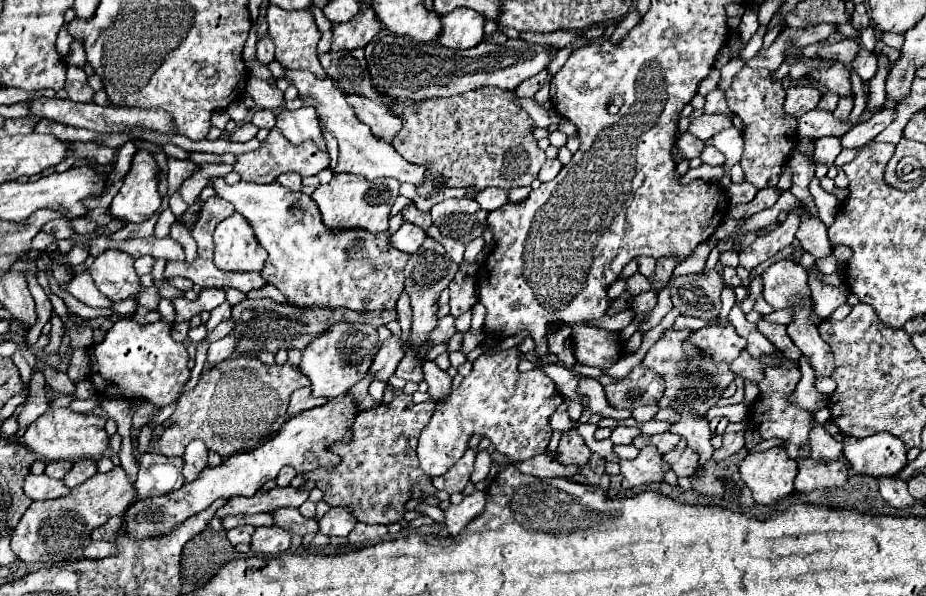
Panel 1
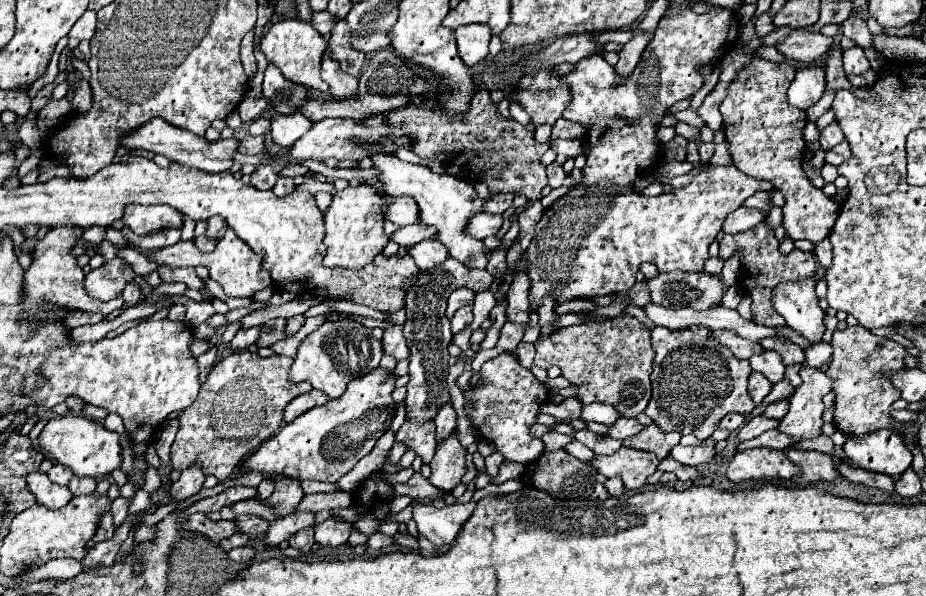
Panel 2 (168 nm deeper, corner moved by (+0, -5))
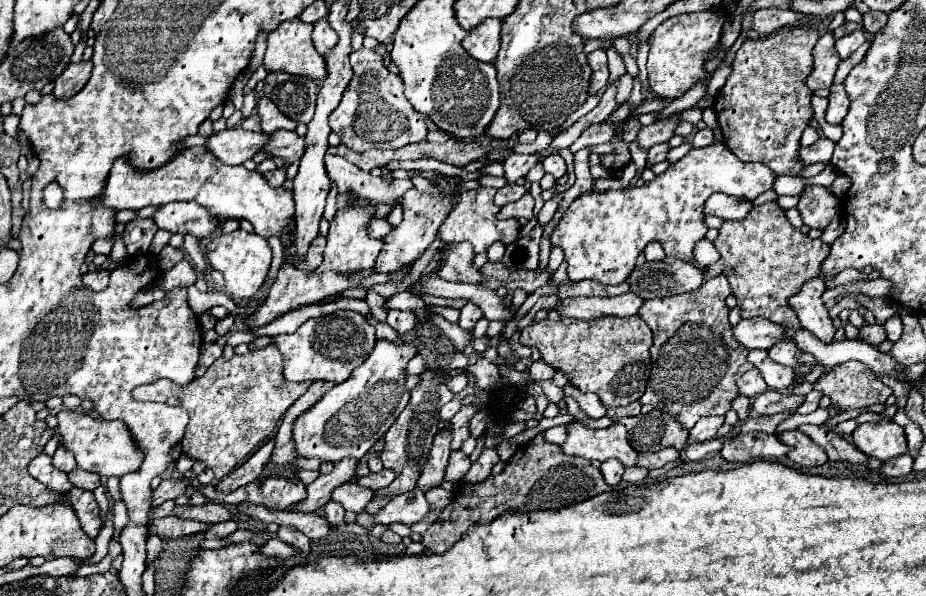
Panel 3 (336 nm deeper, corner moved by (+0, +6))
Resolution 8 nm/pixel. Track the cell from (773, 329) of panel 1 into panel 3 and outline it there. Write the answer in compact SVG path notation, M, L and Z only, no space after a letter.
M780 341L778 345L772 345L768 349L768 355L776 363L782 363L782 365L788 365L788 367L796 367L798 363L808 363L808 365L816 363L816 359L812 355L802 353L792 341Z

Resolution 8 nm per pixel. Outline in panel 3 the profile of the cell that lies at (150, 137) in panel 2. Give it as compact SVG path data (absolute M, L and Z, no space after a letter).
M236 127L206 137L204 147L210 149L210 153L214 153L214 157L218 157L226 165L242 165L246 159L262 149L266 137L268 135L264 133L244 131L242 127Z

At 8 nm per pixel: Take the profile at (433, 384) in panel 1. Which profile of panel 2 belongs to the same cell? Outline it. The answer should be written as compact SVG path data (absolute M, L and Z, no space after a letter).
M446 404L446 408L440 408L434 424L436 424L436 440L446 440L448 436L454 434L454 430L456 430L456 410L452 408L452 404Z

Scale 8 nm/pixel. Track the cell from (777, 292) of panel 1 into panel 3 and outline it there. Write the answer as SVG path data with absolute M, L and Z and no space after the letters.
M820 277L810 279L810 281L806 281L806 285L802 285L802 289L794 297L790 297L788 303L790 303L790 309L794 309L794 313L798 315L800 325L804 329L808 329L820 341L832 343L836 329L822 303L824 289L826 289L824 279L820 279Z

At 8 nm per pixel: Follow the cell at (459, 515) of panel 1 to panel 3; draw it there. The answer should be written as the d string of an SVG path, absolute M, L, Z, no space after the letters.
M412 489L412 491L406 491L402 495L394 497L384 509L380 509L376 515L376 523L390 525L394 521L400 521L400 523L412 527L428 515L430 515L430 503L428 503L426 495L420 489Z

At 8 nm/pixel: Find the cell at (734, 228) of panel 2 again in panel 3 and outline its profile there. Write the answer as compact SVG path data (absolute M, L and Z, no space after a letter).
M714 193L704 207L706 215L716 215L722 219L742 221L752 209L752 201L746 201L744 197L730 197L726 193Z

